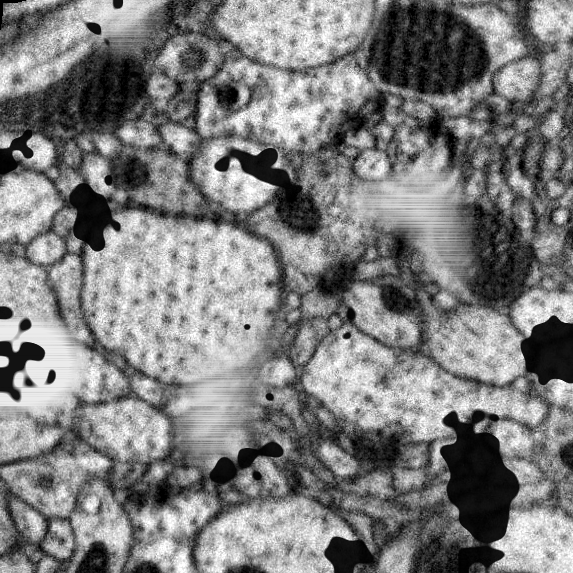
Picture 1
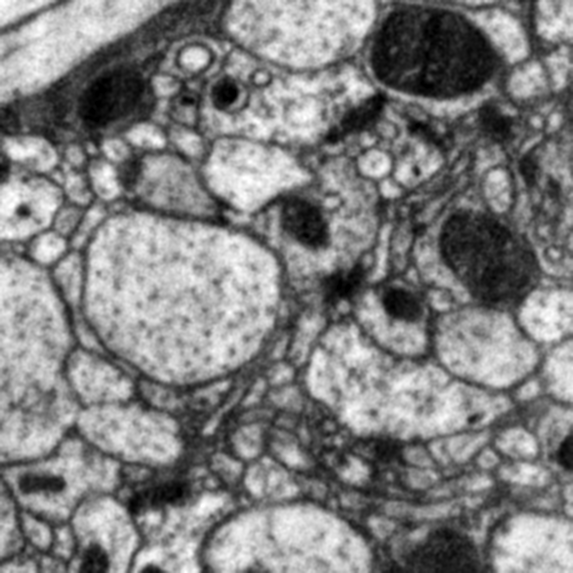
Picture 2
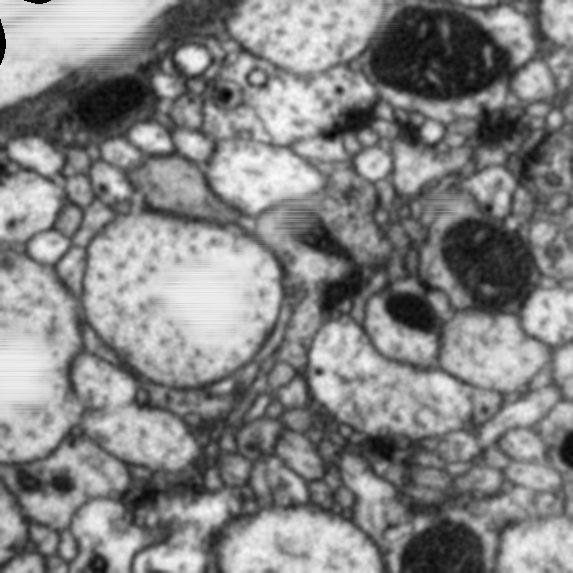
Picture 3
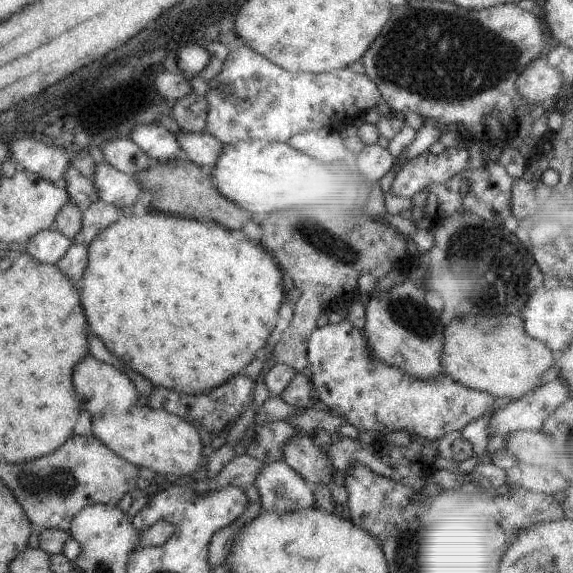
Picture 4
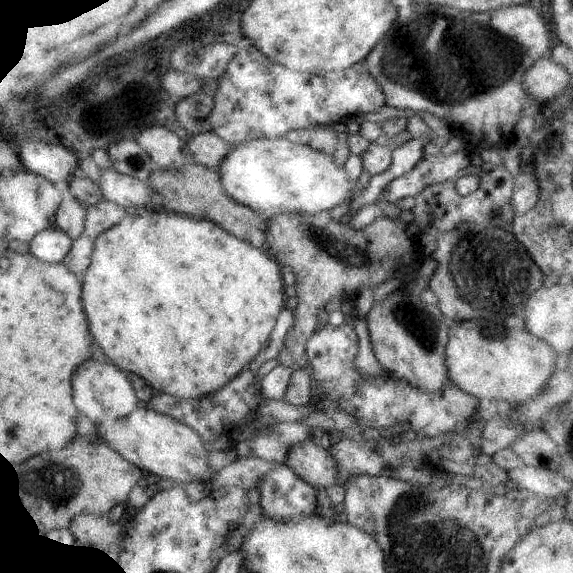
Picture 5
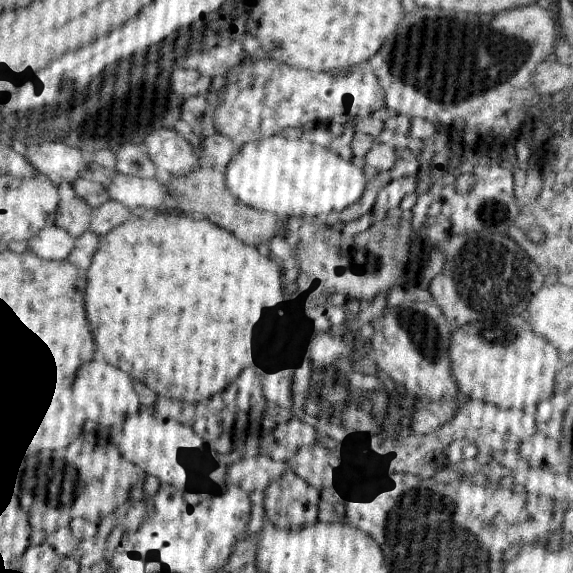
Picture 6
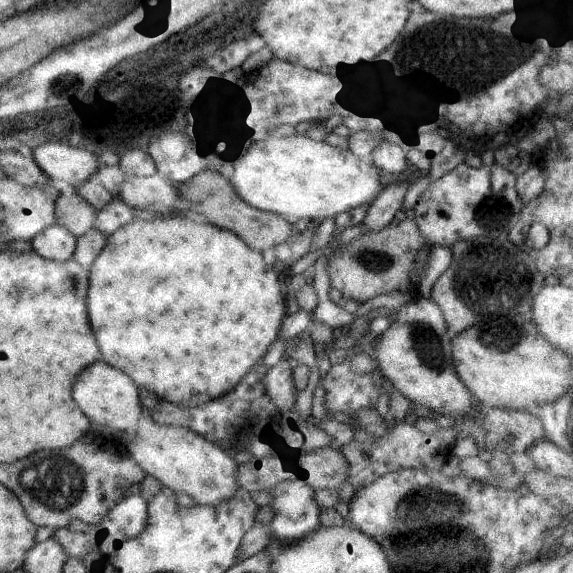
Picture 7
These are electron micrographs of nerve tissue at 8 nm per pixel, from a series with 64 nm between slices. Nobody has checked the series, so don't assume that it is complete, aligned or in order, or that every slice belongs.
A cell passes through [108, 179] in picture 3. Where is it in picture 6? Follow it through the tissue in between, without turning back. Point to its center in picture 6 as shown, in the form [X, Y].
[148, 193]

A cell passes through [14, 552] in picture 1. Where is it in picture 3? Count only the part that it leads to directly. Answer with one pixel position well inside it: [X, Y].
[27, 570]

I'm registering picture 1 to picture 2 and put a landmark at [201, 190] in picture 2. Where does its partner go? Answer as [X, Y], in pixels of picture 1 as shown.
[201, 190]

